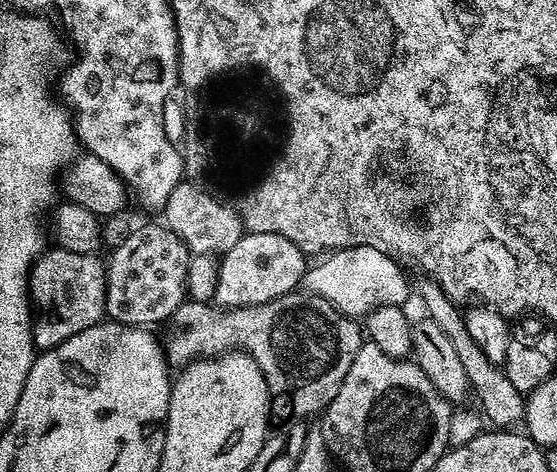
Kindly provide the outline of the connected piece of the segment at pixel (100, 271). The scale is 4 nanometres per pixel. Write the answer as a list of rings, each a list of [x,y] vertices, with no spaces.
[[[54,246],[34,261],[30,267],[28,291],[33,307],[37,311],[39,308],[46,319],[46,328],[34,328],[35,349],[60,346],[60,342],[68,342],[72,334],[80,334],[80,330],[88,330],[88,326],[103,323],[106,316],[106,264],[98,258],[89,252],[76,254]]]

